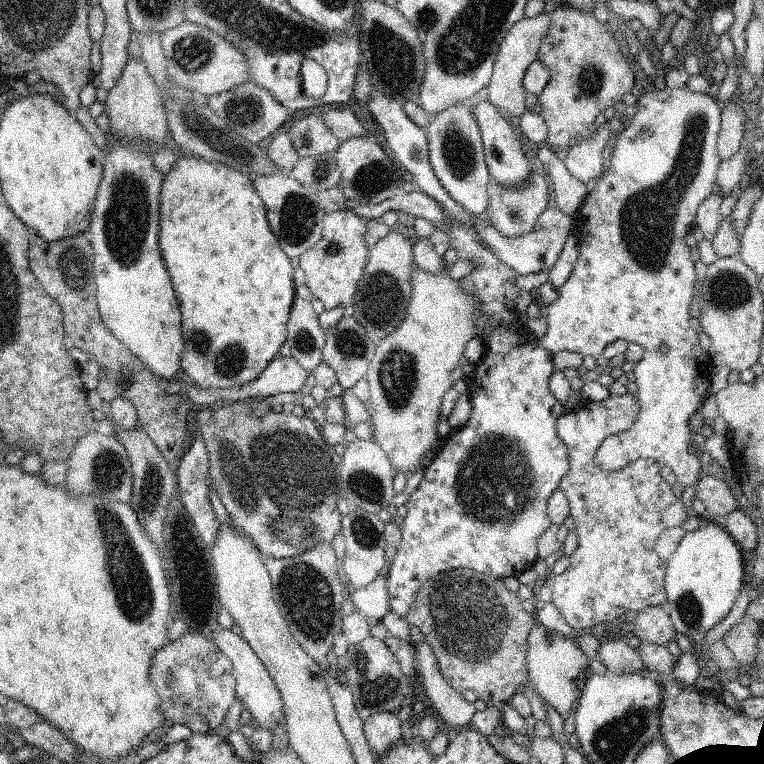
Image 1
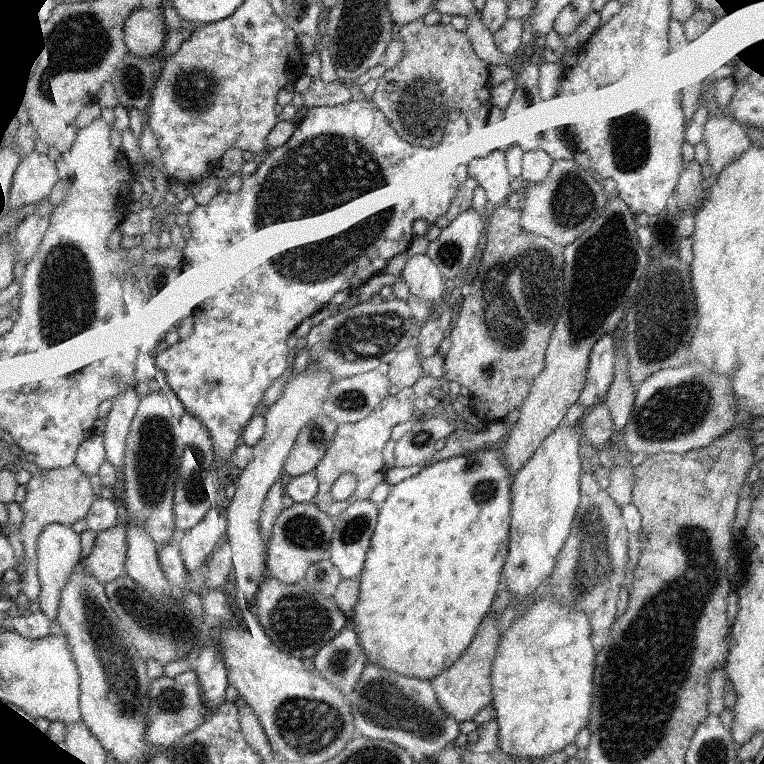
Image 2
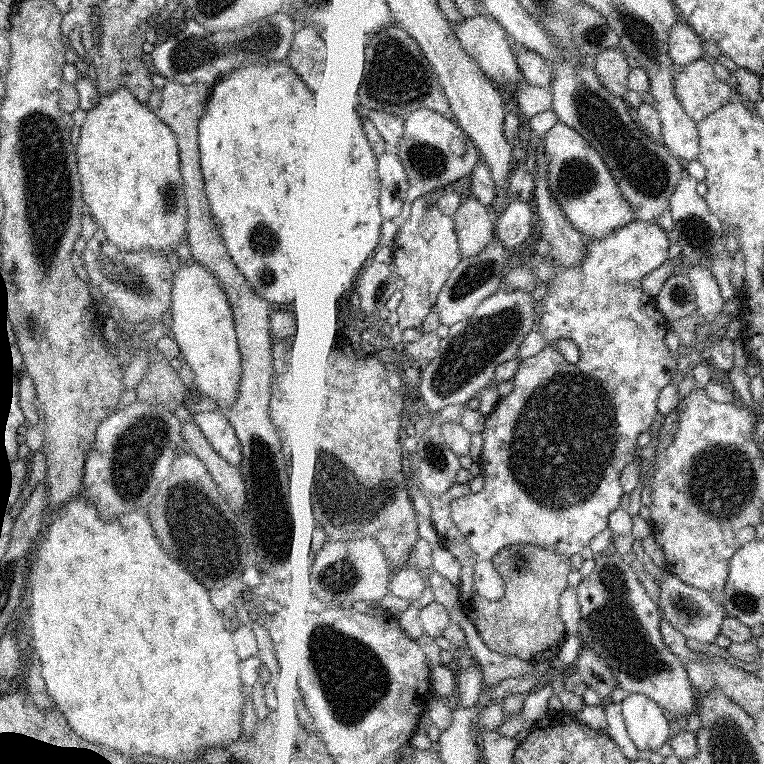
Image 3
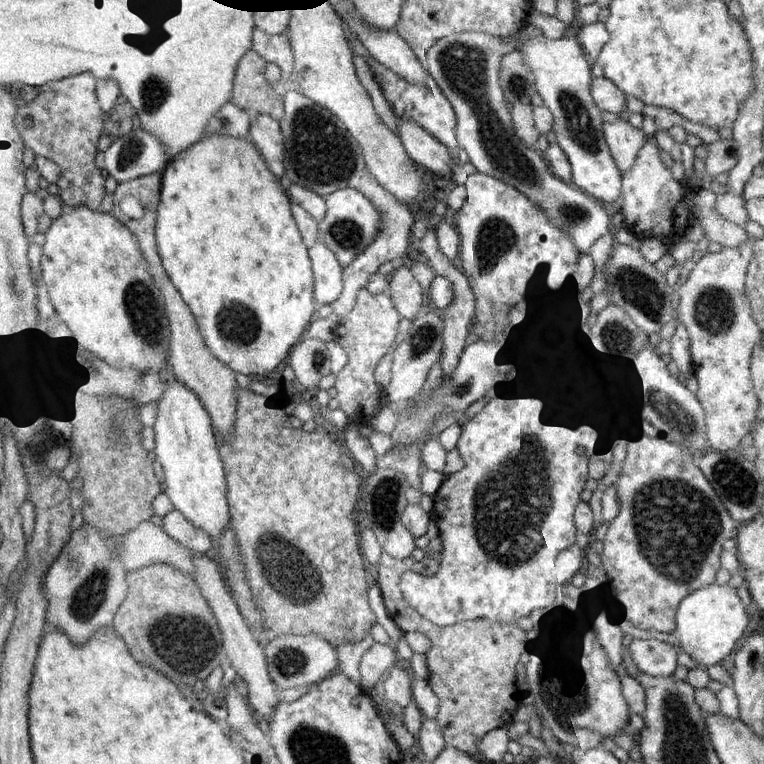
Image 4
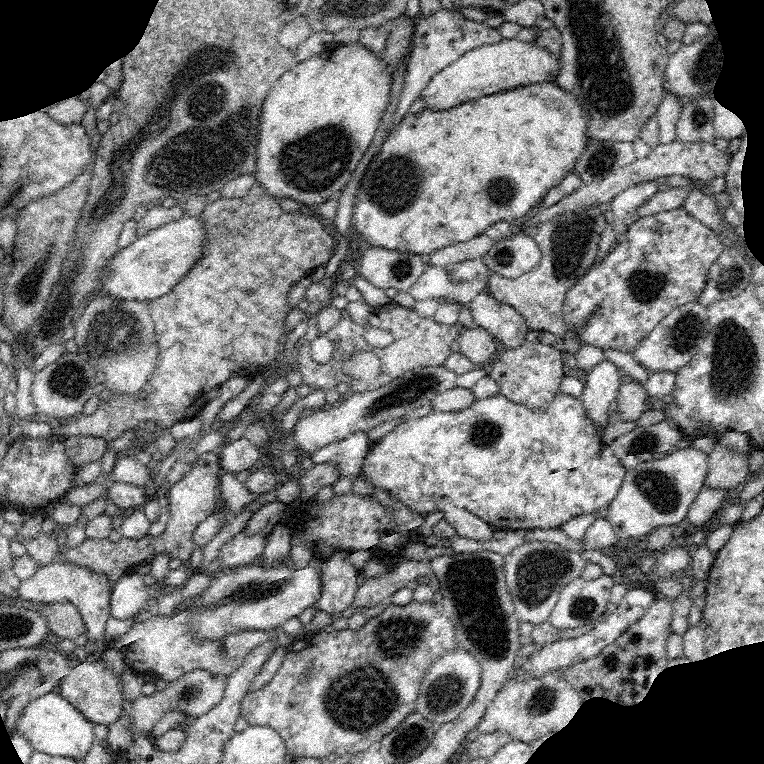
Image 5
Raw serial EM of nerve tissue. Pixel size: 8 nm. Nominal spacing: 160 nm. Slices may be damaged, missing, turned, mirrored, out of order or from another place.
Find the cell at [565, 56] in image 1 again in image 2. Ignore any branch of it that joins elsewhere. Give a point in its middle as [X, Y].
[63, 494]

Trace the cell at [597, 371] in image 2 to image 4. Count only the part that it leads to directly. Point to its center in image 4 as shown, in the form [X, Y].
[174, 523]

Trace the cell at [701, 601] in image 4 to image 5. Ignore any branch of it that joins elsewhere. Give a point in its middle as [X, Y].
[253, 761]

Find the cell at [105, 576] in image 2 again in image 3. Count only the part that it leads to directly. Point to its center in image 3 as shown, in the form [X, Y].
[610, 67]

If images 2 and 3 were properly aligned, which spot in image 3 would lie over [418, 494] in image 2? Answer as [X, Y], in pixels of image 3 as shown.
[357, 246]

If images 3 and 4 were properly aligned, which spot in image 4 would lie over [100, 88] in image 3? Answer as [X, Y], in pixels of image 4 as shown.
[56, 184]

